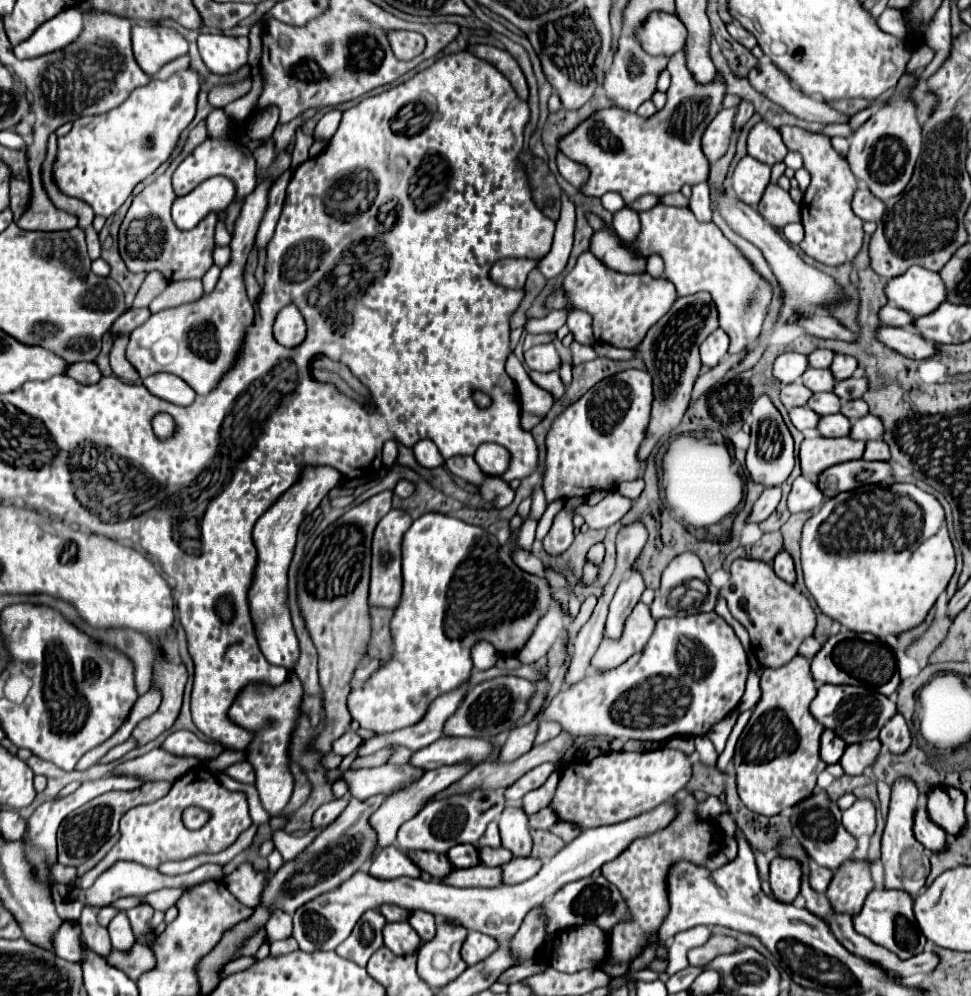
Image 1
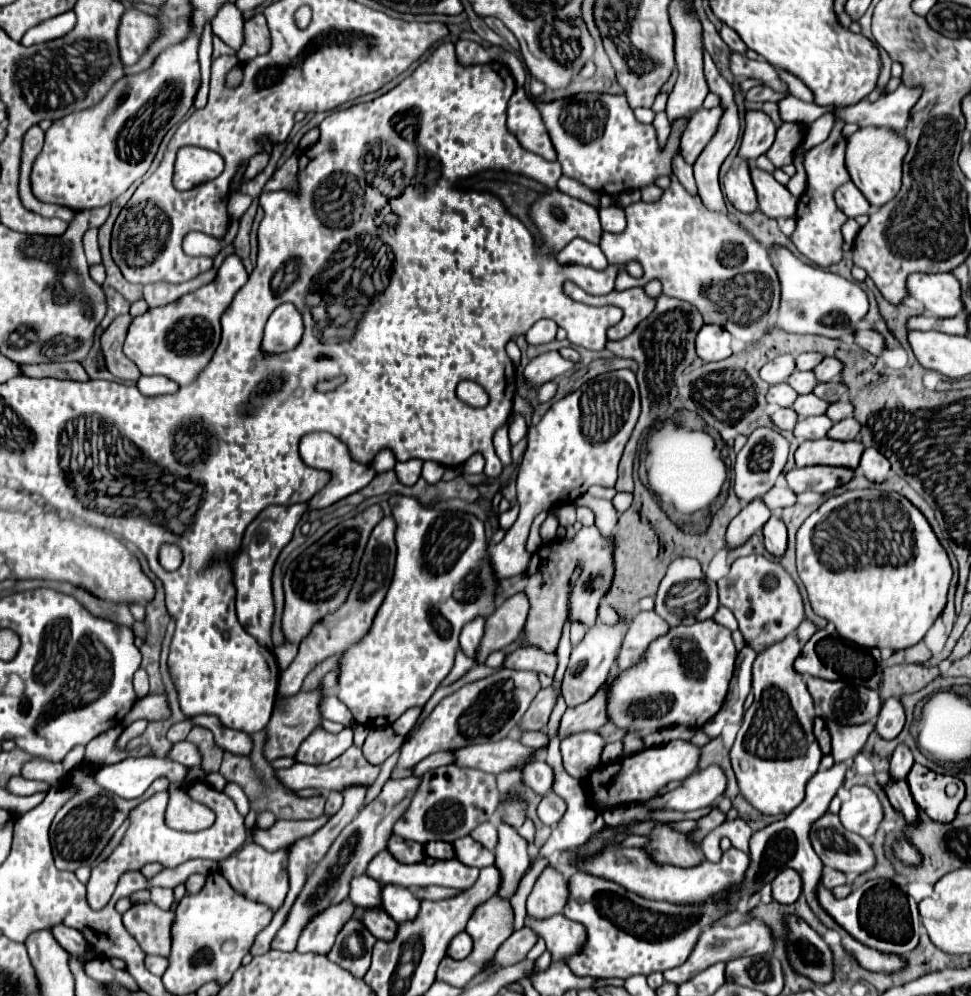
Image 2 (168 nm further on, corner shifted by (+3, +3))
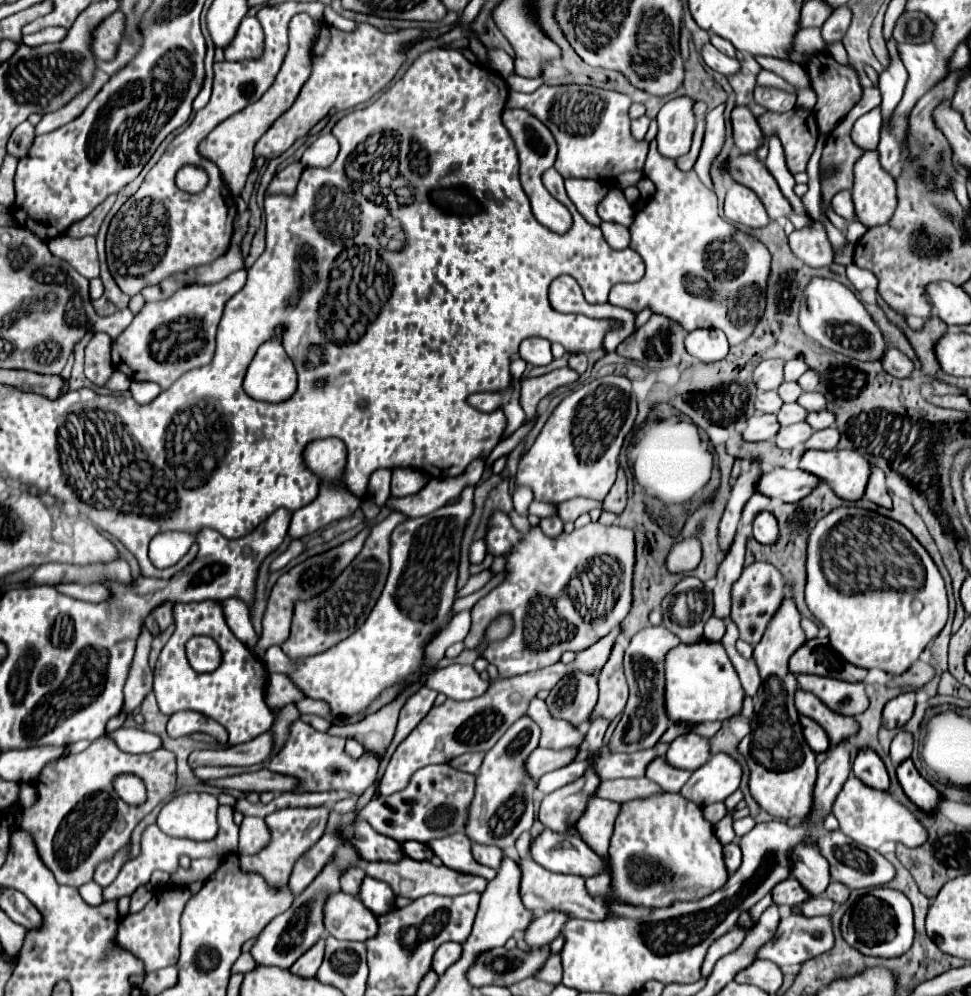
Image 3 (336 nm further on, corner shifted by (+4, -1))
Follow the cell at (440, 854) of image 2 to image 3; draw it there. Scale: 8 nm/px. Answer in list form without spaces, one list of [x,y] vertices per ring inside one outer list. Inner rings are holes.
[[[404,842],[404,854],[414,860],[432,860],[434,852],[422,842]]]

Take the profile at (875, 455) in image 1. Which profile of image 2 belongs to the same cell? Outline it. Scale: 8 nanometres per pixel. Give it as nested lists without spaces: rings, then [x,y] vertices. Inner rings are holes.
[[[867,448],[861,456],[861,472],[863,476],[869,480],[869,482],[875,482],[875,484],[883,484],[887,478],[889,478],[889,470],[891,470],[891,464],[889,460],[877,452],[875,448]]]

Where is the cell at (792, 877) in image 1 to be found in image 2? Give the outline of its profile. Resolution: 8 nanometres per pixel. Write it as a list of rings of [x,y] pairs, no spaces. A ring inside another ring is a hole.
[[[783,870],[773,880],[773,900],[779,904],[793,904],[801,894],[801,876],[795,870]]]

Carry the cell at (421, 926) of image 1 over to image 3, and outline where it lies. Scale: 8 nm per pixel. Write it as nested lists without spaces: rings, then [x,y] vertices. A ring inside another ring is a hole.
[[[368,876],[364,878],[364,886],[360,888],[360,900],[376,916],[396,910],[396,896],[392,894],[392,888],[388,884],[376,882],[374,878],[368,878]]]

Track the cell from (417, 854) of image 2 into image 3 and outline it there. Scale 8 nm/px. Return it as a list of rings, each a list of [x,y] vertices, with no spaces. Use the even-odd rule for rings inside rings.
[[[356,820],[352,826],[342,826],[342,836],[350,840],[356,850],[360,850],[360,858],[366,862],[382,860],[382,862],[400,862],[404,856],[402,844],[390,836],[376,832],[368,822]]]

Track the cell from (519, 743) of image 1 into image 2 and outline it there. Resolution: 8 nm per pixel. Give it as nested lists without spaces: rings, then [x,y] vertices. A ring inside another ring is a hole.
[[[523,732],[519,740],[521,740],[525,746],[537,748],[537,750],[547,746],[547,734],[545,734],[545,732]]]

